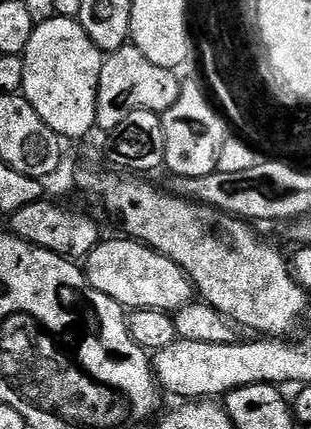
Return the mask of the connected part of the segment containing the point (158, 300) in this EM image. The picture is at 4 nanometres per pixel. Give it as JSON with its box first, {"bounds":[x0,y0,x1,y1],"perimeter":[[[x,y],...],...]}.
{"bounds":[83,239,195,311],"perimeter":[[[132,239],[102,240],[83,262],[83,272],[95,291],[103,291],[126,310],[163,309],[176,311],[194,300],[195,290],[183,270],[174,261],[155,252],[148,245]]]}

